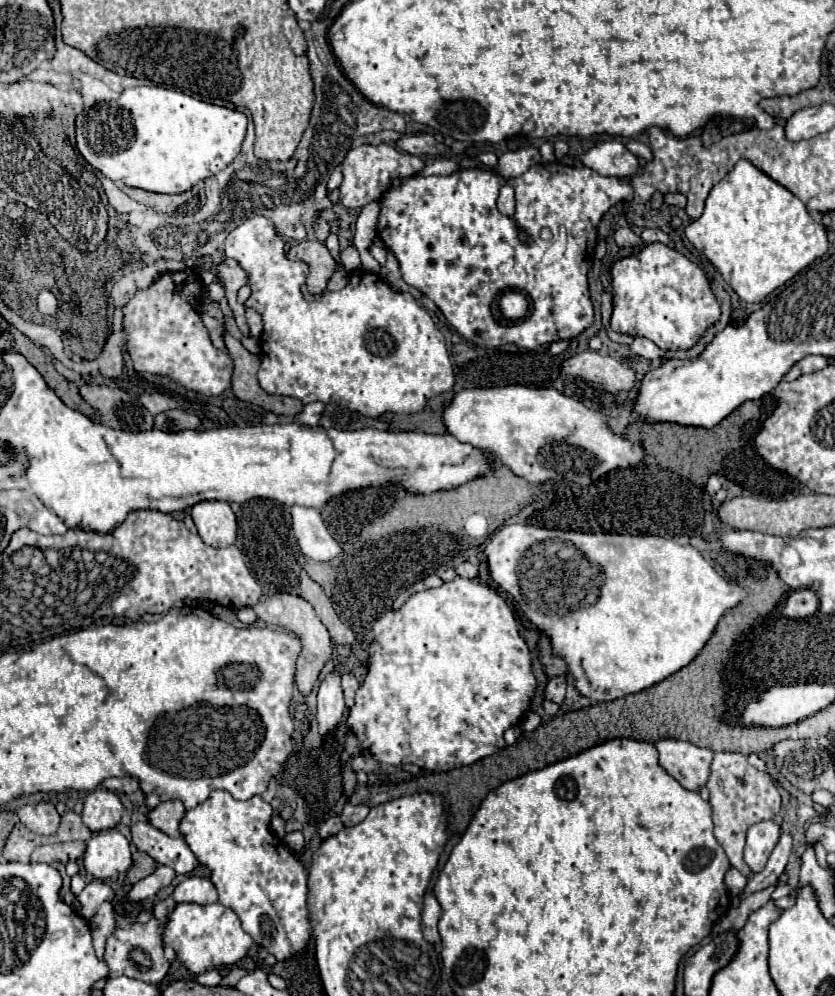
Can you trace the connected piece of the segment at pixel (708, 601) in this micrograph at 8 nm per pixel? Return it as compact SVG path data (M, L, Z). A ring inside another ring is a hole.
M504 525L494 531L484 555L490 577L514 599L516 609L550 637L552 653L566 661L580 695L598 703L638 693L686 667L706 645L724 611L746 597L746 591L720 577L700 551L658 535L576 533L534 525ZM584 561L586 569L582 567Z

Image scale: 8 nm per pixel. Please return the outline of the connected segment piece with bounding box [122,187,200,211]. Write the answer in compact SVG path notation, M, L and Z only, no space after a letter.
M122 187L122 191L136 199L138 203L144 203L156 211L178 211L184 203L188 203L188 199L196 199L200 197L200 187L180 193L180 195L160 195L160 193L150 193L144 189L134 189L134 187Z

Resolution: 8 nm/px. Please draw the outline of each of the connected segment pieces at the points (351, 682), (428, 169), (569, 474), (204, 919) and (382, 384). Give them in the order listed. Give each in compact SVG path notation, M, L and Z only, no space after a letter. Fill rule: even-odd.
M346 673L344 675L344 681L342 681L342 687L344 687L344 697L346 697L346 705L352 707L354 705L354 695L356 695L356 689L358 689L358 681L352 673Z
M436 159L434 163L426 165L424 171L420 171L416 175L420 175L420 177L426 177L426 175L450 175L454 171L456 171L456 163L454 161L450 161L450 159Z
M554 387L462 389L444 409L442 423L458 441L494 453L500 463L532 483L564 475L564 479L586 487L612 469L630 467L644 459L644 449L614 435L602 413L558 393Z
M178 903L164 925L162 939L162 945L172 947L186 969L196 975L208 969L220 969L222 965L234 965L242 961L254 943L254 939L242 929L238 915L220 903Z
M258 215L246 219L226 237L224 245L226 257L238 261L248 275L248 287L252 293L244 307L252 307L256 313L260 313L264 323L260 337L262 363L258 381L268 393L290 395L302 403L338 403L350 411L362 413L364 417L380 417L386 411L422 411L430 397L454 387L454 371L444 335L436 329L432 317L410 293L390 289L374 273L354 273L344 289L336 293L326 291L320 299L306 301L302 297L302 285L306 283L308 265L302 261L290 261L286 257L284 241L268 217Z

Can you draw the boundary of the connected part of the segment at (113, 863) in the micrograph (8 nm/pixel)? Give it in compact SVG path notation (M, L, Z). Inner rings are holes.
M102 831L96 833L84 853L84 869L96 879L116 879L120 873L126 873L132 865L130 843L118 831Z

